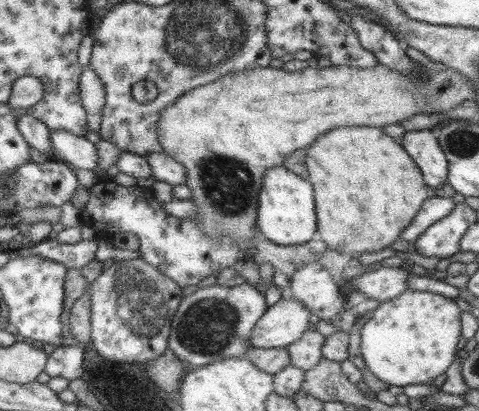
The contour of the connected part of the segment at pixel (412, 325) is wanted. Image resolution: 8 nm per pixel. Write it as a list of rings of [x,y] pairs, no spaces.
[[[408,289],[397,298],[382,303],[360,332],[361,354],[366,367],[377,379],[392,386],[405,387],[432,381],[440,374],[444,374],[457,358],[456,346],[461,336],[460,314],[460,308],[452,299],[429,291]]]

